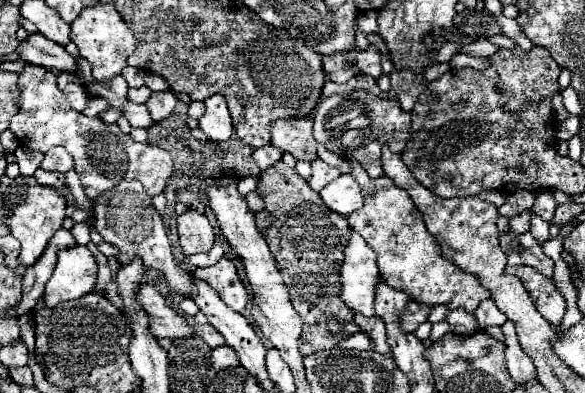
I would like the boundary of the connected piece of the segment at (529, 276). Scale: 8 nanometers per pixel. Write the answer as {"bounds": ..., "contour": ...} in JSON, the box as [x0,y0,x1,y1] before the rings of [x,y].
{"bounds":[506,265,566,329],"contour":[[[508,265],[506,273],[516,275],[524,283],[532,301],[536,303],[536,309],[546,317],[546,321],[552,327],[558,329],[560,321],[564,317],[564,311],[566,311],[566,301],[560,295],[560,291],[556,289],[556,285],[550,279],[546,279],[544,275],[540,275],[538,271],[534,271],[532,267],[526,267],[526,265],[520,265],[520,267]]]}

